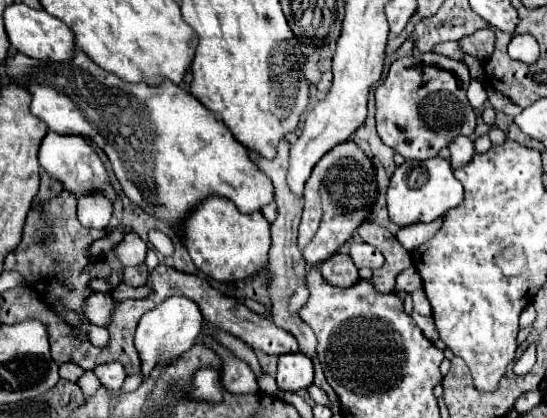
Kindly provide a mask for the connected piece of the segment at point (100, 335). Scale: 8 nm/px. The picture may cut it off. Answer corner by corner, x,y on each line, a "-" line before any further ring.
83,319
83,331
89,333
89,341
93,345
97,345
97,347
105,347
109,343
109,331
107,329
101,329
101,327
85,321
85,319

